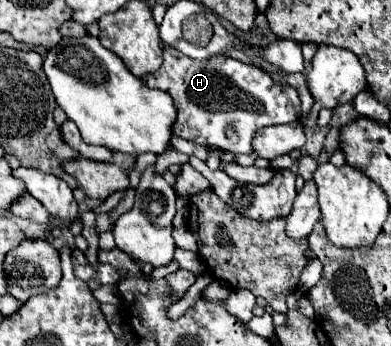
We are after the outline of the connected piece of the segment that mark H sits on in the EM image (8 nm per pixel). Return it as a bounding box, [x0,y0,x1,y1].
[144,44,300,154]

